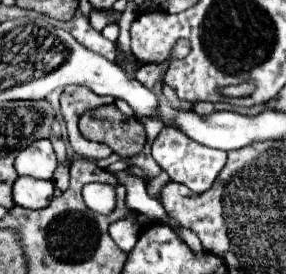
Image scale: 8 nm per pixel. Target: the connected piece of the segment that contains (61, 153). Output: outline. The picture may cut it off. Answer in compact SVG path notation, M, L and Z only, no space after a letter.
M51 132L49 136L49 140L52 143L57 160L59 162L66 162L66 160L68 160L68 157L65 142L58 139L53 132Z

